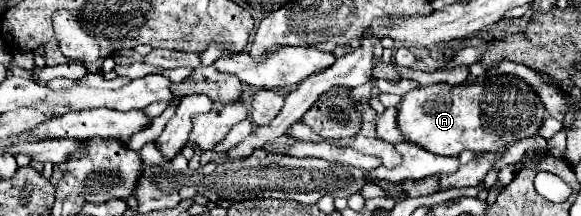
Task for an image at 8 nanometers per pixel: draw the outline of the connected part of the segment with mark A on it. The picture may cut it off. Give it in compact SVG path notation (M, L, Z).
M491 75L491 83L463 83L463 85L449 85L437 83L413 89L403 95L399 105L399 129L405 137L415 141L419 147L445 157L459 157L461 151L473 153L495 153L501 147L537 135L539 127L545 121L545 105L541 103L539 95L533 87L515 75Z

